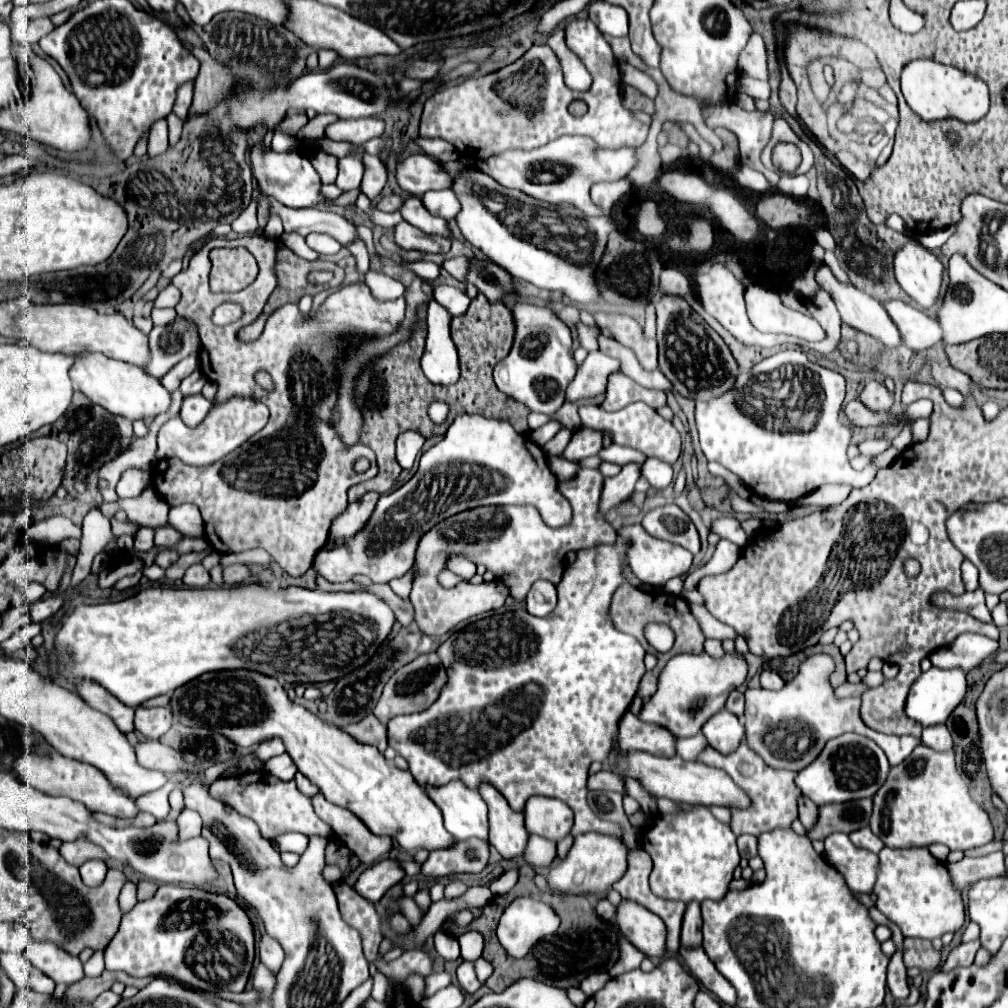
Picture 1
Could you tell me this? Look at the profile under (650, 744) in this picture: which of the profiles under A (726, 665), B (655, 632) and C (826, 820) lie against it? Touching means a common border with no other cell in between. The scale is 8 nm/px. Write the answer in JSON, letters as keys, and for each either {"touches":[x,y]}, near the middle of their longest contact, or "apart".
{"A":{"touches":[657,725]},"B":"apart","C":"apart"}

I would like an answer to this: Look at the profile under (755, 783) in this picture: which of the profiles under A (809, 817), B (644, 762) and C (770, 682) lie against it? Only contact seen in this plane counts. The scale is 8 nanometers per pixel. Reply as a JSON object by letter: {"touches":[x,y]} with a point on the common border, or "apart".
{"A":{"touches":[796,805]},"B":{"touches":[733,781]},"C":"apart"}

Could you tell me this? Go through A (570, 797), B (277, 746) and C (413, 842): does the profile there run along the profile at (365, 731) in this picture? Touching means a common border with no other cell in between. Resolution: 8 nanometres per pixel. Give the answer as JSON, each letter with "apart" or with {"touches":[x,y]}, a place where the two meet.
{"A":{"touches":[387,734]},"B":"apart","C":{"touches":[361,742]}}

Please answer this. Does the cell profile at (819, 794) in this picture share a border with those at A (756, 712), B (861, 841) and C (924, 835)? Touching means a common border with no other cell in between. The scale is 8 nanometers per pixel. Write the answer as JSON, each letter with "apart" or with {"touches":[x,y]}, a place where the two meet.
{"A":{"touches":[844,733]},"B":"apart","C":{"touches":[882,783]}}

